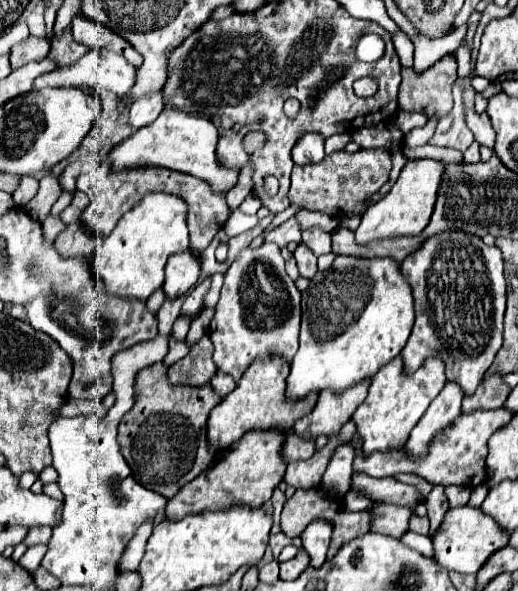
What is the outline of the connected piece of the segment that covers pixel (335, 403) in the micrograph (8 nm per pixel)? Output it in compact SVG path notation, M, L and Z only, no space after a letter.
M359 381L359 385L355 385L355 389L347 389L347 393L327 393L325 389L319 395L315 409L297 421L293 425L293 431L301 437L311 437L311 439L323 433L325 435L337 433L367 397L369 383L371 381Z

